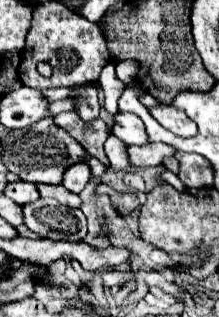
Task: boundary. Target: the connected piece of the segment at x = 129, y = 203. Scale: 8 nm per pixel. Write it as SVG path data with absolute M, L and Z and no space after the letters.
M101 184L101 186L97 186L97 193L102 193L105 190L105 194L109 194L109 198L111 198L111 204L113 204L113 208L119 212L119 214L125 214L125 212L131 212L131 210L135 210L137 206L139 206L139 202L137 202L137 196L135 194L131 194L131 192L123 192L123 194L119 194L119 192L115 192L113 188Z

